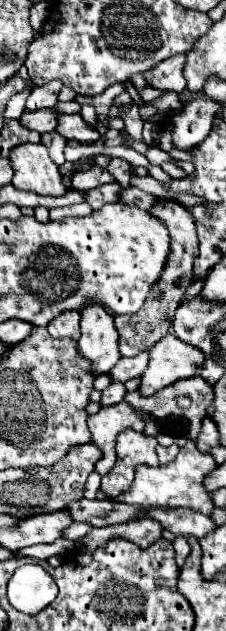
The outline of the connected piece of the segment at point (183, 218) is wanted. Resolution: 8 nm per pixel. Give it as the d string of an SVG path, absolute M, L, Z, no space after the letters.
M158 201L152 209L152 215L156 215L158 219L162 219L170 231L170 255L168 255L168 263L166 263L166 271L162 273L162 277L158 279L158 283L154 285L154 289L150 291L146 303L142 305L142 309L134 315L122 315L122 317L114 317L116 329L120 333L120 353L124 357L134 357L138 355L142 349L148 349L150 345L154 345L154 341L160 341L174 319L174 311L180 305L180 301L186 295L188 285L194 281L194 261L198 259L198 233L196 233L196 225L194 225L194 217L190 217L188 209L178 205L176 201Z

